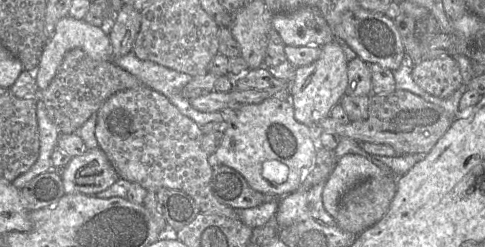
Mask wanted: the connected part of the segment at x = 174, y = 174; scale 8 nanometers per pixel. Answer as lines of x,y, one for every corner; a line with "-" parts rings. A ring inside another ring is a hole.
145,85
136,89
123,90
108,98
97,114
95,136
98,145
104,151
120,178
131,183
138,183
146,190
154,193
162,187
181,190
193,198
200,209
200,213
239,219
235,210
220,203
211,191
210,181
213,173
211,162
213,162
213,156
208,155
201,148
204,135
201,127
195,121
183,115
165,95

